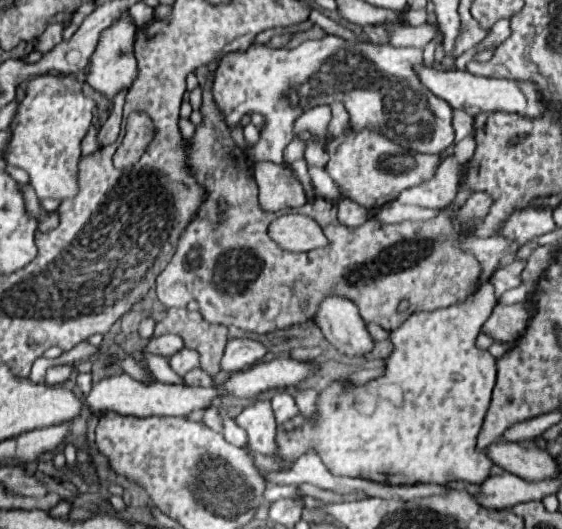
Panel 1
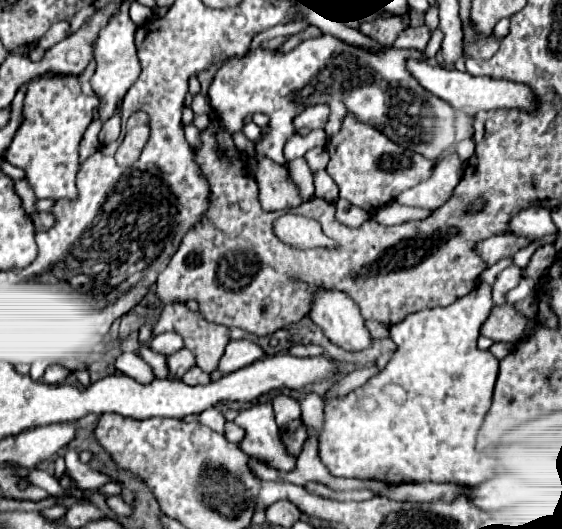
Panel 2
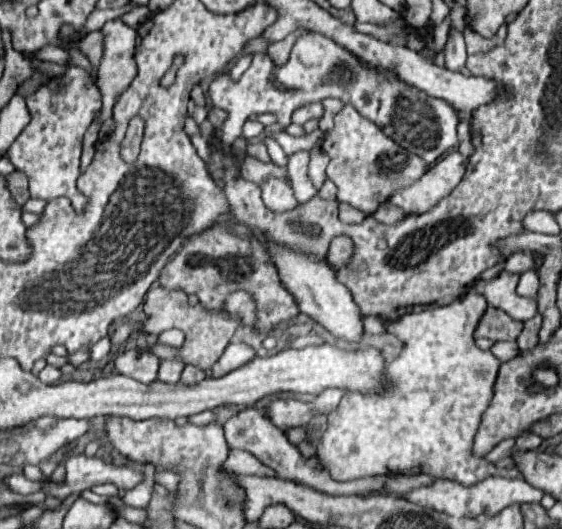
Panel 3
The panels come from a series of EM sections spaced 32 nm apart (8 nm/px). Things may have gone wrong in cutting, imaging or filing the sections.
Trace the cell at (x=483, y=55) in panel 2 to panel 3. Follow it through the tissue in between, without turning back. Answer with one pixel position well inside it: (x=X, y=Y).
(x=475, y=44)

